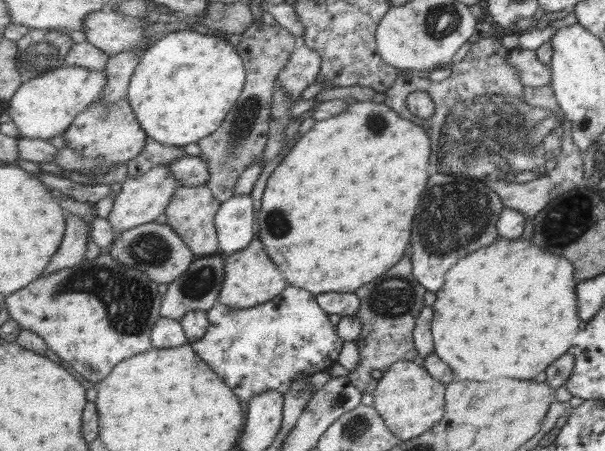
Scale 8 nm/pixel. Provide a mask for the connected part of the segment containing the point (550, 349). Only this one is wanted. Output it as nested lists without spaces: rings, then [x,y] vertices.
[[[499,238],[460,260],[454,272],[448,272],[448,290],[436,292],[438,298],[431,306],[434,308],[433,353],[452,368],[456,380],[488,382],[500,376],[518,380],[536,378],[546,366],[569,351],[574,335],[584,325],[578,315],[577,284],[574,265],[568,259],[550,254],[532,242]]]

